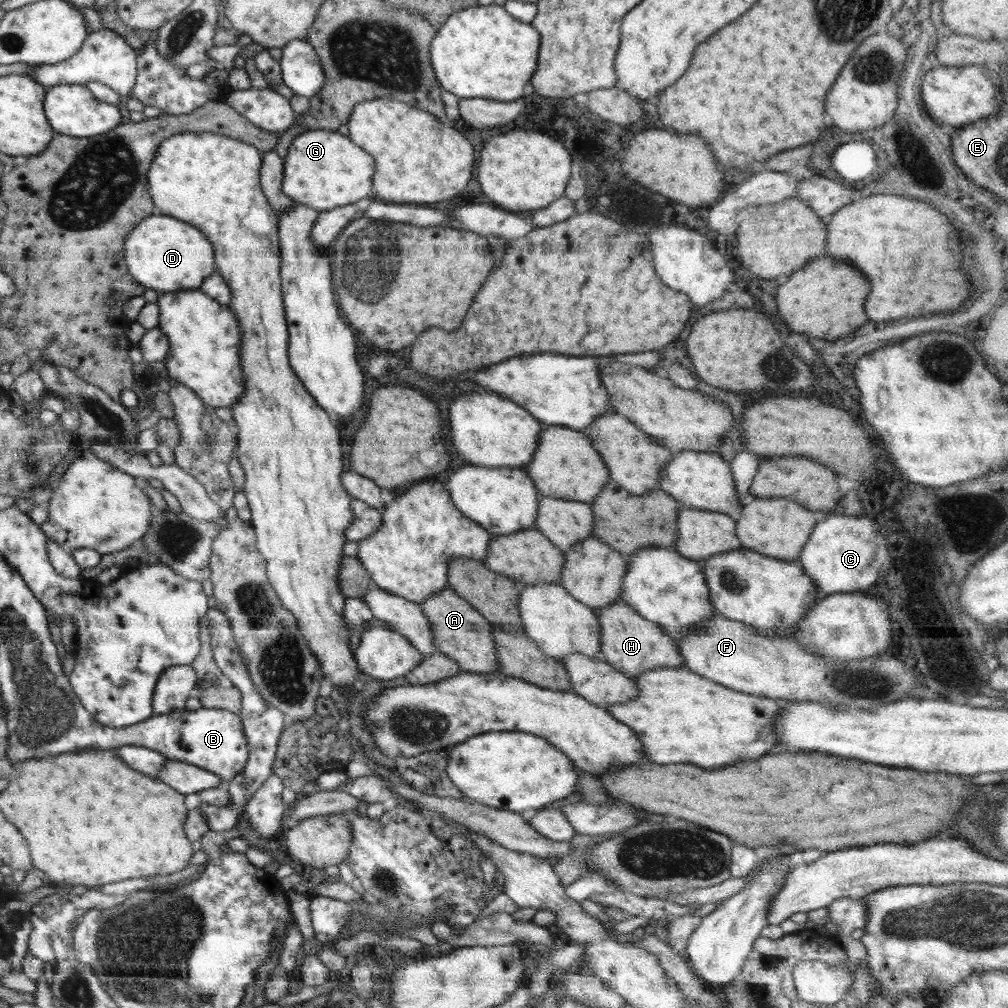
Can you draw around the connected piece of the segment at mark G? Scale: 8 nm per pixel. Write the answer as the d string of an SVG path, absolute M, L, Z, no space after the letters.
M306 130L290 144L284 159L282 190L295 202L320 213L366 198L372 190L375 160L347 136L331 130Z

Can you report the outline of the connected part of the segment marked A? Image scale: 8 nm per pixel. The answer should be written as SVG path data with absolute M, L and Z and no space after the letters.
M447 587L422 602L421 606L430 621L430 631L432 631L439 652L455 660L462 671L470 673L499 672L493 626L465 598Z

